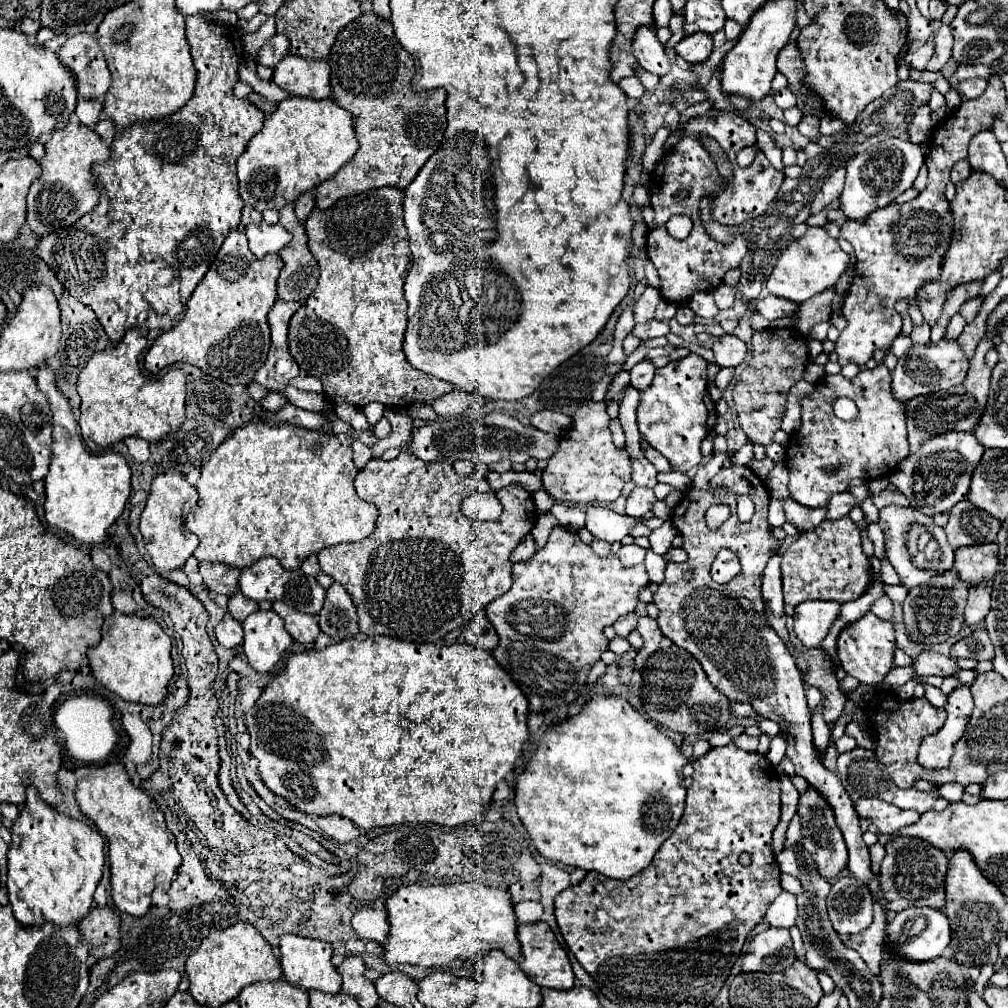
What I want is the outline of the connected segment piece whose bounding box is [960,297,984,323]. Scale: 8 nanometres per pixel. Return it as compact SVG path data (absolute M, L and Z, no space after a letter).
M974 297L974 299L968 299L962 307L960 307L960 315L970 323L970 321L974 321L974 317L976 317L976 313L980 311L980 305L982 305L982 297Z

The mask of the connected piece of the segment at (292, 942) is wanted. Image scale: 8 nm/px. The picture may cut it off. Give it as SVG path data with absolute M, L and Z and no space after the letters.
M284 933L280 937L280 965L282 965L282 973L284 979L292 985L304 987L304 989L318 989L324 993L338 993L340 991L340 975L338 971L332 967L330 957L332 957L332 945L320 939L308 939L308 937L298 937L298 935L290 935Z

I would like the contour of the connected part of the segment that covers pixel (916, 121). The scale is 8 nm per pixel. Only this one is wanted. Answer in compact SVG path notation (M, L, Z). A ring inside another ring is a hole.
M922 105L922 107L918 109L918 113L914 115L912 125L910 125L910 129L908 129L908 141L910 141L910 143L920 145L920 143L926 143L926 141L930 139L932 129L934 129L934 123L932 123L930 113L932 113L932 111L930 111L928 105Z

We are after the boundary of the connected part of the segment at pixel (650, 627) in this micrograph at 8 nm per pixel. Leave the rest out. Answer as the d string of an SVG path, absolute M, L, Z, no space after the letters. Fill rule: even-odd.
M640 617L636 629L638 629L638 633L640 633L642 639L644 639L644 645L642 645L642 649L640 649L638 657L636 657L636 661L642 663L642 661L646 661L646 659L658 649L660 641L662 641L662 633L660 633L660 629L658 629L656 619L650 619L650 617Z

